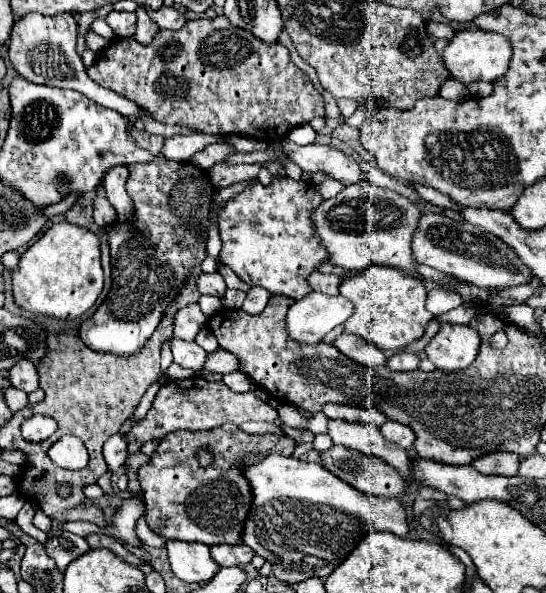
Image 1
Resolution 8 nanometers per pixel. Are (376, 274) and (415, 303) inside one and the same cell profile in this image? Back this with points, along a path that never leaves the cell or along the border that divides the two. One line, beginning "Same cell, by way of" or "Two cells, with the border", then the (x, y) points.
Same cell, by way of (404, 296)

